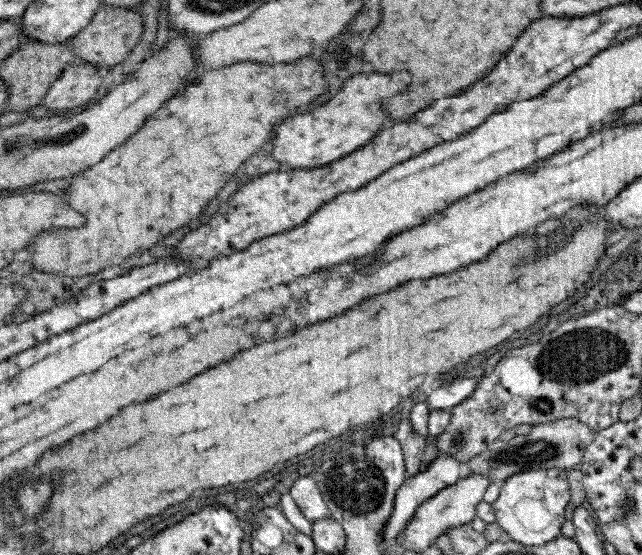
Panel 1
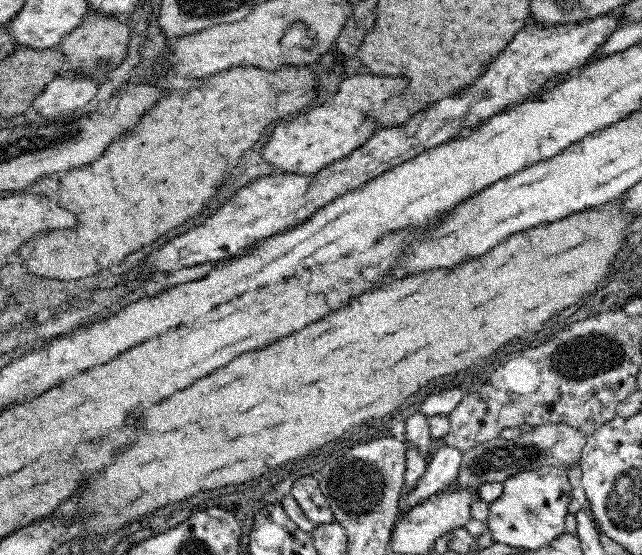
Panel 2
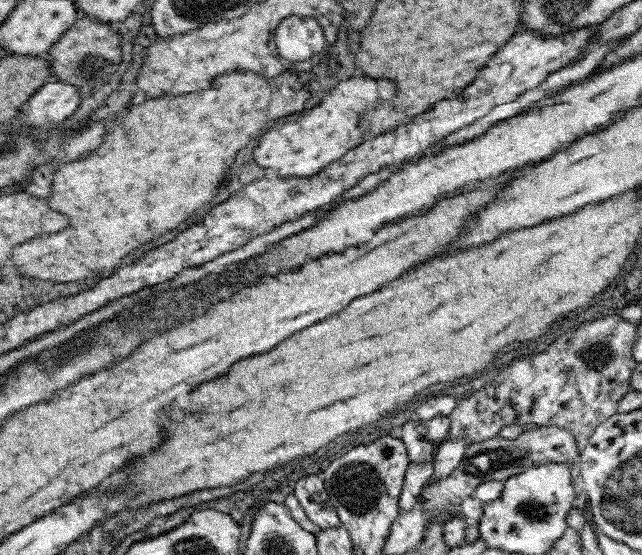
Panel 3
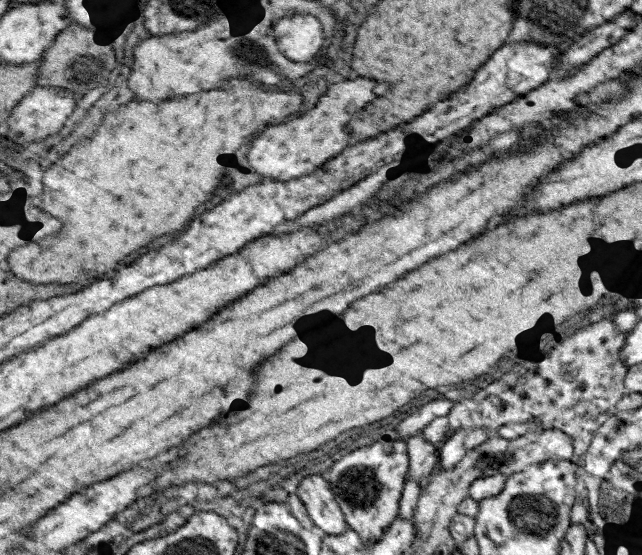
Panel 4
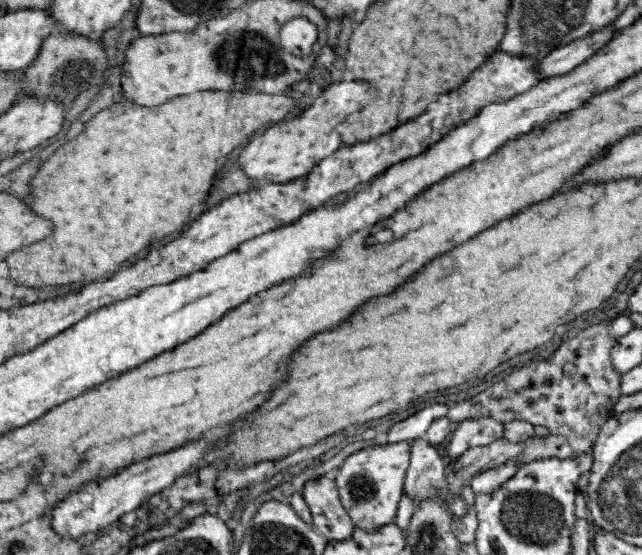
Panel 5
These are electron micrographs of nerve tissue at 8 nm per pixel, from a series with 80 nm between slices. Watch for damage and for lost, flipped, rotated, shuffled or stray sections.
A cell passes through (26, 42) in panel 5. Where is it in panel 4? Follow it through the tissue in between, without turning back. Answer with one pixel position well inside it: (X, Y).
(20, 37)

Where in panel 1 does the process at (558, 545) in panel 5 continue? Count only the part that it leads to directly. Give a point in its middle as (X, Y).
(530, 507)

